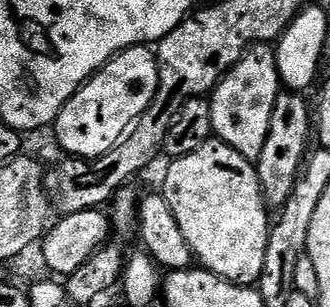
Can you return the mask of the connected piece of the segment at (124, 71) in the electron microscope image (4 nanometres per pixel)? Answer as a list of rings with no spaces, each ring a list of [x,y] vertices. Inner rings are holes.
[[[151,46],[127,47],[84,82],[66,101],[54,124],[63,154],[78,159],[97,159],[112,151],[146,113],[158,93],[160,60]]]

